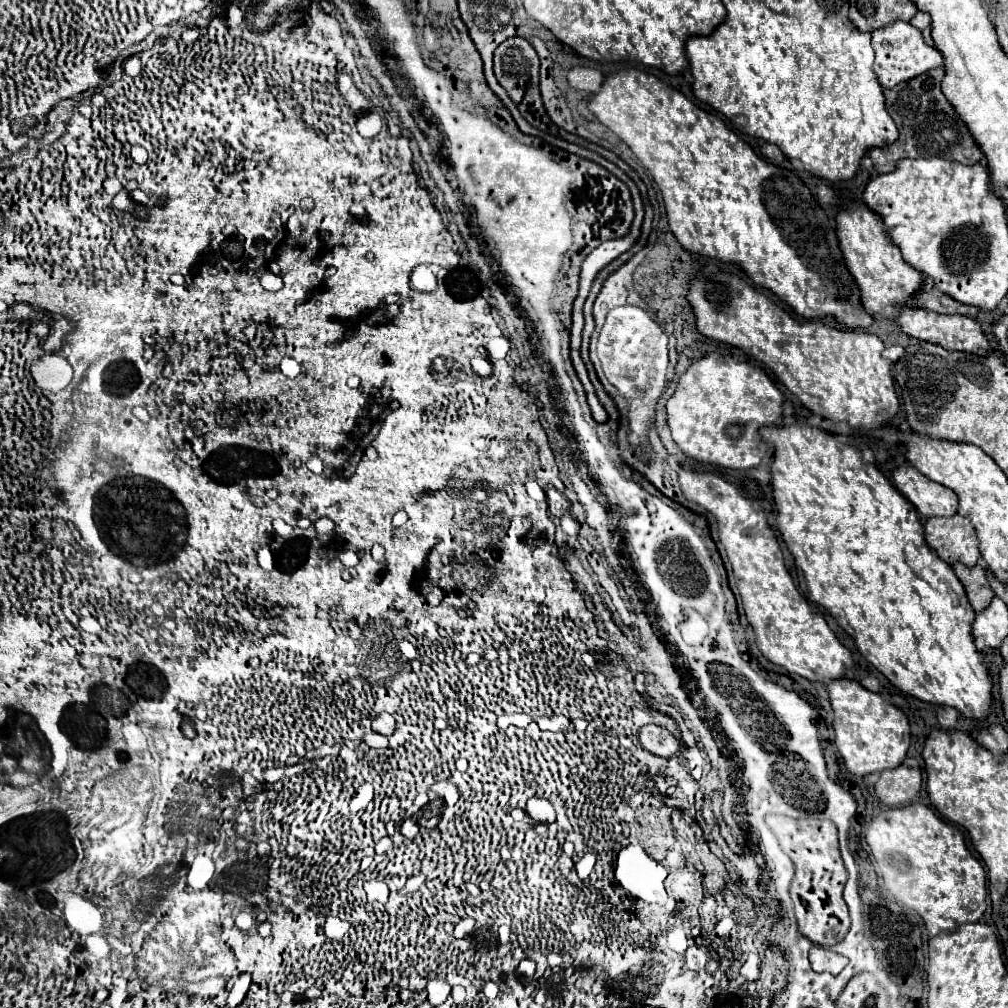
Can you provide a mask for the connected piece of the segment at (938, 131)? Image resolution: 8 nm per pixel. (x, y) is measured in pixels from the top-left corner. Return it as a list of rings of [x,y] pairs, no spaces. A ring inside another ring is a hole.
[[[935,67],[901,85],[895,85],[893,89],[883,91],[887,99],[887,111],[899,129],[899,139],[893,145],[881,149],[879,147],[869,149],[867,155],[879,173],[891,173],[895,163],[905,157],[909,159],[941,157],[949,161],[961,161],[963,165],[973,165],[985,157],[977,147],[975,137],[969,133],[967,125],[961,121],[961,117],[957,117],[953,105],[949,105],[949,101],[943,97],[941,91],[943,77],[945,77],[945,69]]]

